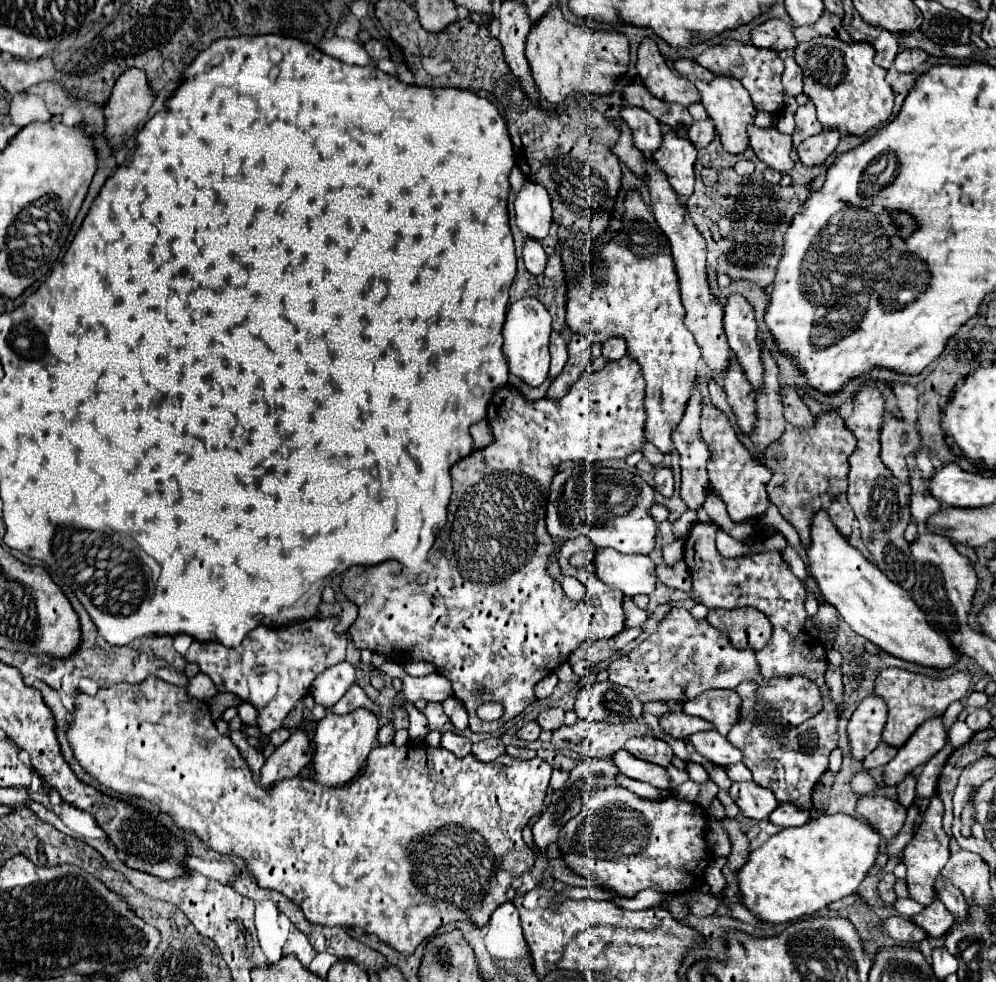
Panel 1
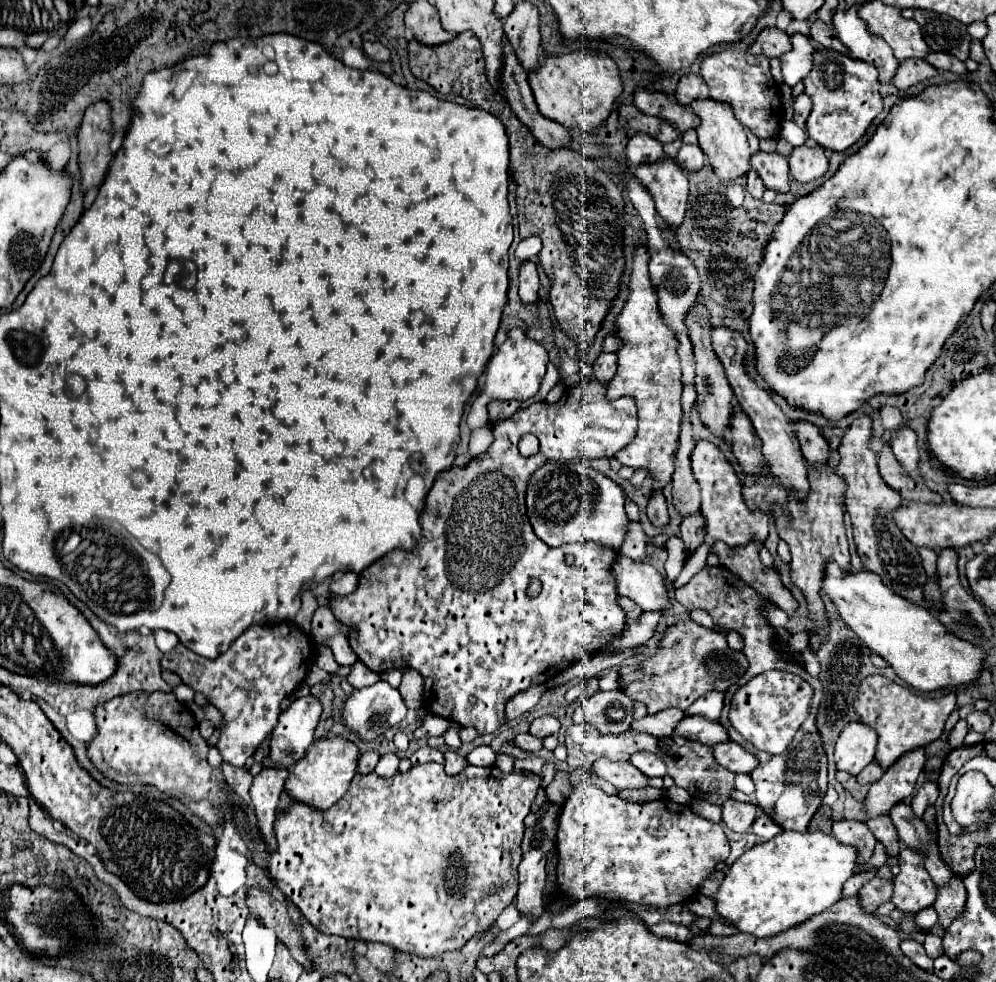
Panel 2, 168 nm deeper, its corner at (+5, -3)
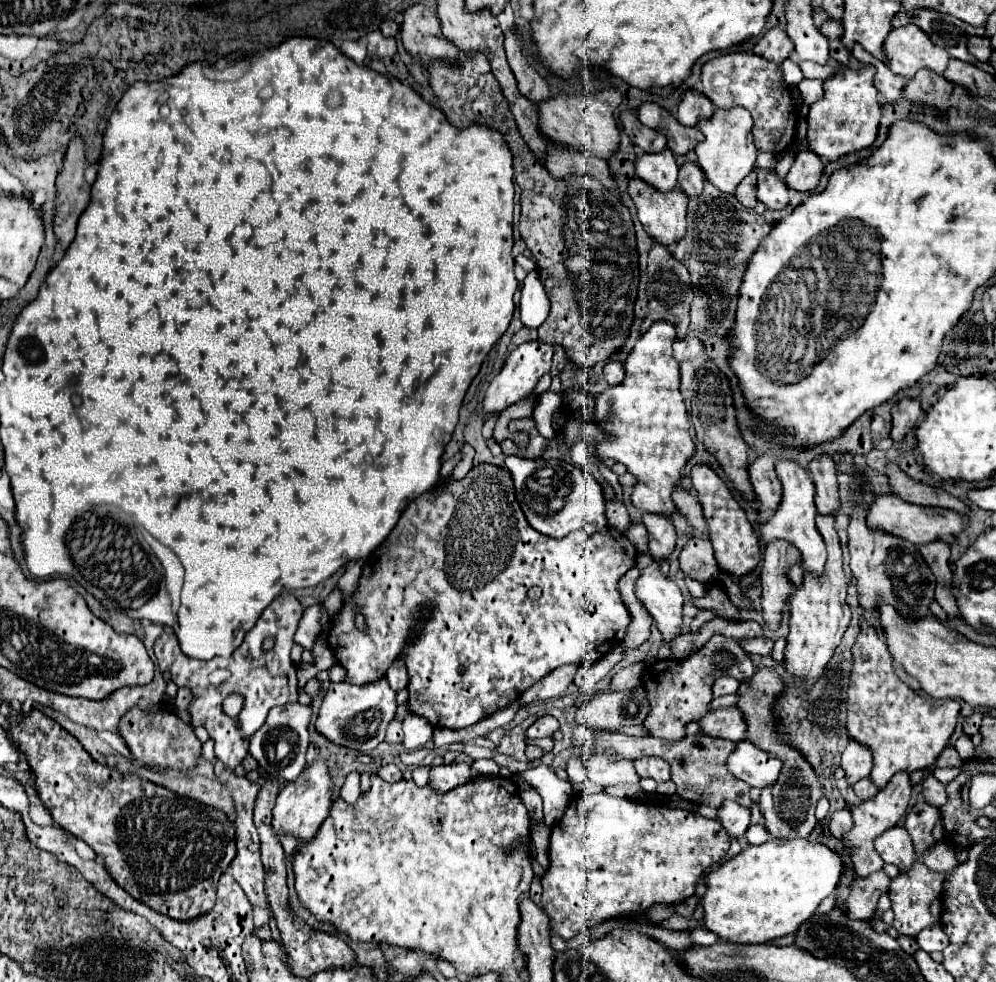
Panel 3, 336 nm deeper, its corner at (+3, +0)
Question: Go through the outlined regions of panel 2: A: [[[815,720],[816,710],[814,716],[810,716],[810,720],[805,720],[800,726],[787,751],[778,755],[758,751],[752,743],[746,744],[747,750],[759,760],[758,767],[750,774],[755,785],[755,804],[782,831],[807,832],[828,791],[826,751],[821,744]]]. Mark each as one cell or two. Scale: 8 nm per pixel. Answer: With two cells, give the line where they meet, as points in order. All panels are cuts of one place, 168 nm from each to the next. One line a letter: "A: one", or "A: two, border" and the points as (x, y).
A: one

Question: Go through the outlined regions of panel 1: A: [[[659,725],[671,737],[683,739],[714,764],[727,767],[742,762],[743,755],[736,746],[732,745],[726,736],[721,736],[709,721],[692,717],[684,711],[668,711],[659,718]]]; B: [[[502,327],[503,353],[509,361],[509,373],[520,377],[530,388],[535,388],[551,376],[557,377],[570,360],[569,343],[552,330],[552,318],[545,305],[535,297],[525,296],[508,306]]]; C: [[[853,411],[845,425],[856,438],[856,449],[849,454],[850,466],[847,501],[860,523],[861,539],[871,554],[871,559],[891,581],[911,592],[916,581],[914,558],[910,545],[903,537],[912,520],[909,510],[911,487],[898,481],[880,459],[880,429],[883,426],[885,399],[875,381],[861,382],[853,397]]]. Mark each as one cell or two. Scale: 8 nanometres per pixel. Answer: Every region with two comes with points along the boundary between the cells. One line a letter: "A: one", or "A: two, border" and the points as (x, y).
A: two, border (714, 728), (693, 732), (686, 740)
B: two, border (552, 330), (549, 336), (548, 375)
C: one

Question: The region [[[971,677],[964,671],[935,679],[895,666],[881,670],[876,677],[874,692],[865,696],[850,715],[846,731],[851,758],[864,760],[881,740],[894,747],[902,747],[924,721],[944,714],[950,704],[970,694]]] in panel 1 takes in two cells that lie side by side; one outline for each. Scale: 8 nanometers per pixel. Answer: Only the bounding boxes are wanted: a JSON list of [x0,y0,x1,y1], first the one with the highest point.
[[874,666,973,747],[847,693,888,760]]

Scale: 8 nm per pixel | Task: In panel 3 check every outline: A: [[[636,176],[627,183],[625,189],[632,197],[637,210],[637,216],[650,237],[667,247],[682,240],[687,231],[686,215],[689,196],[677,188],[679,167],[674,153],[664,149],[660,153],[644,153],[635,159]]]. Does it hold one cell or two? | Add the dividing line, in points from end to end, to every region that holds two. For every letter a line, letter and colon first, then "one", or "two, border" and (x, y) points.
A: two, border (636, 176), (649, 182), (659, 191), (668, 191), (671, 188), (676, 188)

